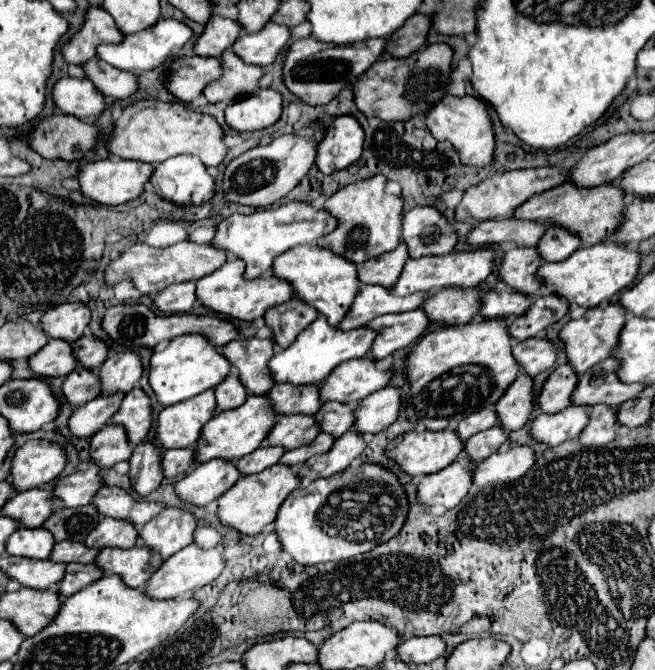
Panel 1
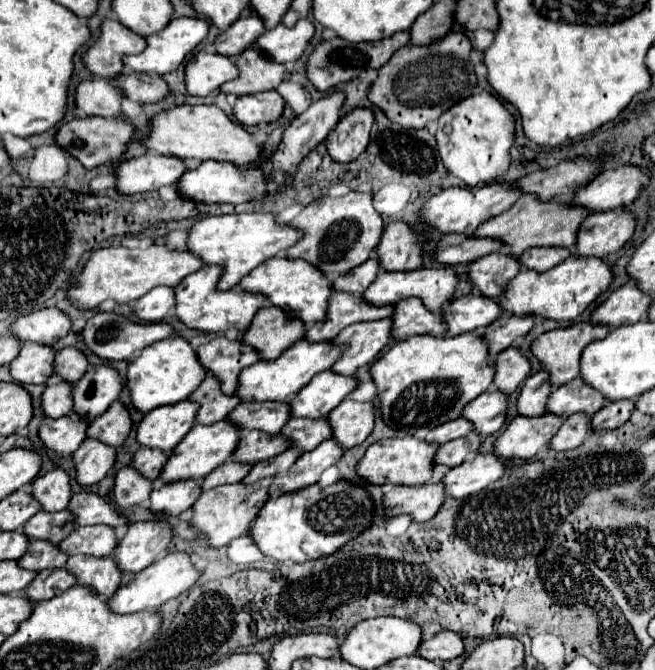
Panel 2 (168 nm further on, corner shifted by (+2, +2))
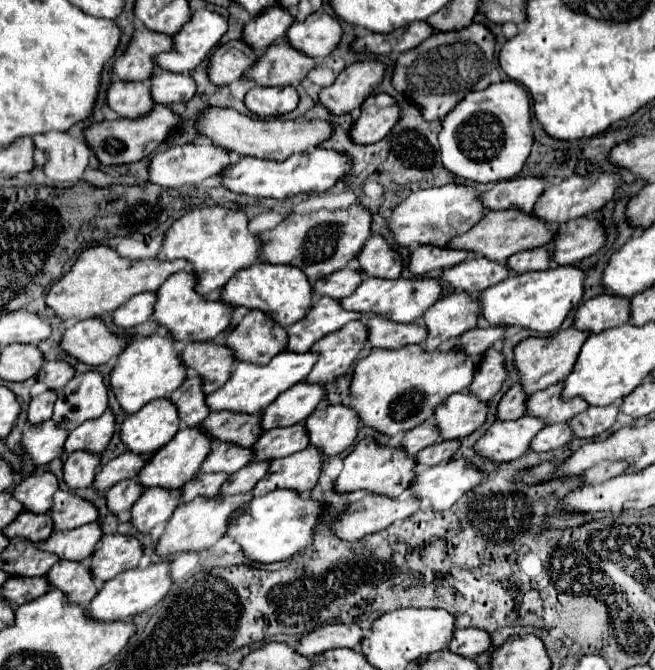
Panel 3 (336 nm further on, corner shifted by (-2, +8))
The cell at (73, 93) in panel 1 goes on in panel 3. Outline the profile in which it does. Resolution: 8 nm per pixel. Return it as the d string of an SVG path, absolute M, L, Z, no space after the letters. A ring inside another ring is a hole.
M113 80L107 90L107 104L125 118L139 118L147 114L153 106L149 82Z

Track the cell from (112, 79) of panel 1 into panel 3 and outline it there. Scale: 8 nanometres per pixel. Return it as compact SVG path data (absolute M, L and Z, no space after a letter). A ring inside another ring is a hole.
M157 68L151 76L151 96L159 104L175 104L189 100L195 94L195 82L191 76L175 74Z

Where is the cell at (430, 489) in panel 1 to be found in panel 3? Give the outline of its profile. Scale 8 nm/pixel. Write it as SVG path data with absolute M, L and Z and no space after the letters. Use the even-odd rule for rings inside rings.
M365 494L365 496L351 502L349 510L335 524L335 534L339 538L343 538L343 540L359 540L359 538L363 538L367 534L385 530L387 526L391 526L393 520L405 520L405 518L413 516L419 508L421 508L421 504L419 504L419 500L415 500L415 496L401 496L399 500L391 500L389 496Z

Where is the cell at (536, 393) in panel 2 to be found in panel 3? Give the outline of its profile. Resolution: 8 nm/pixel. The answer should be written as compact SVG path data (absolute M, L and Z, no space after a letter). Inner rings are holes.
M521 384L509 388L509 392L501 398L497 408L497 418L501 420L517 420L527 412L527 394Z

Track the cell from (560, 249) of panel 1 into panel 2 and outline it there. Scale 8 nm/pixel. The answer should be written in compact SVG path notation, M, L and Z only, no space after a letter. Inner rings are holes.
M529 248L517 260L521 266L525 266L529 270L547 272L569 256L571 256L571 252L567 248Z

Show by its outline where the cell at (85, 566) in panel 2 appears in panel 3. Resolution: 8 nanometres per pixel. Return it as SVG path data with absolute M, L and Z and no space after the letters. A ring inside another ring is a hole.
M59 560L55 568L47 572L49 582L63 590L69 598L69 602L77 602L87 606L99 592L99 584L93 580L91 570L83 566L83 562L71 562L71 560Z

